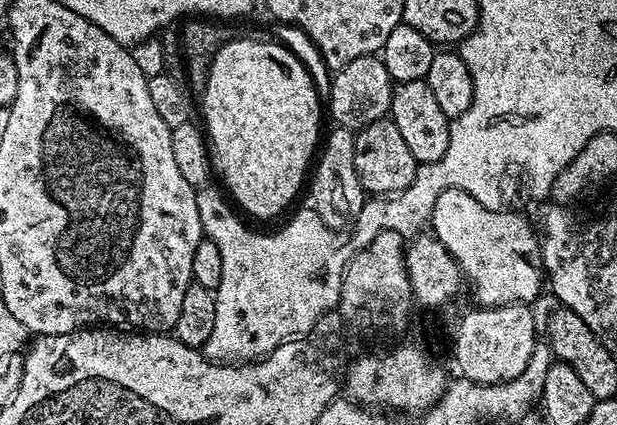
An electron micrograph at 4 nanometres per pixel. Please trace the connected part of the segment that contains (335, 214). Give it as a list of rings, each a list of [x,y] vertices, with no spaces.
[[[334,126],[332,130],[330,135],[328,132],[324,136],[323,146],[316,156],[315,166],[311,171],[311,182],[307,187],[307,195],[309,191],[310,197],[313,198],[311,206],[319,213],[321,220],[334,231],[341,233],[344,232],[343,229],[348,223],[356,224],[362,218],[361,210],[365,207],[367,193],[361,188],[359,173],[355,173],[354,132],[347,127],[338,126]]]

